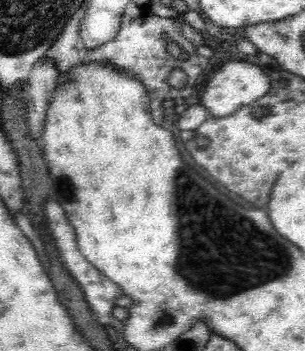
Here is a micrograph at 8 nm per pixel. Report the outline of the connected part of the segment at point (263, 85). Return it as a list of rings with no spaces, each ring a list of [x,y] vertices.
[[[243,60],[228,61],[212,74],[199,103],[208,109],[209,118],[226,117],[226,115],[235,113],[240,107],[252,104],[266,96],[270,86],[271,76],[262,65]]]

